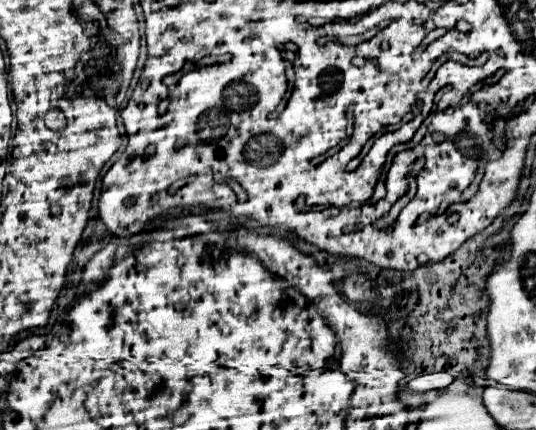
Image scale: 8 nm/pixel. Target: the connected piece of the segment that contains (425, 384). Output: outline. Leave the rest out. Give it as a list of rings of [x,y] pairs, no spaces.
[[[428,373],[428,375],[412,379],[408,383],[408,389],[416,391],[416,393],[424,393],[424,391],[432,391],[432,389],[444,389],[452,381],[454,381],[454,377],[448,373]]]

